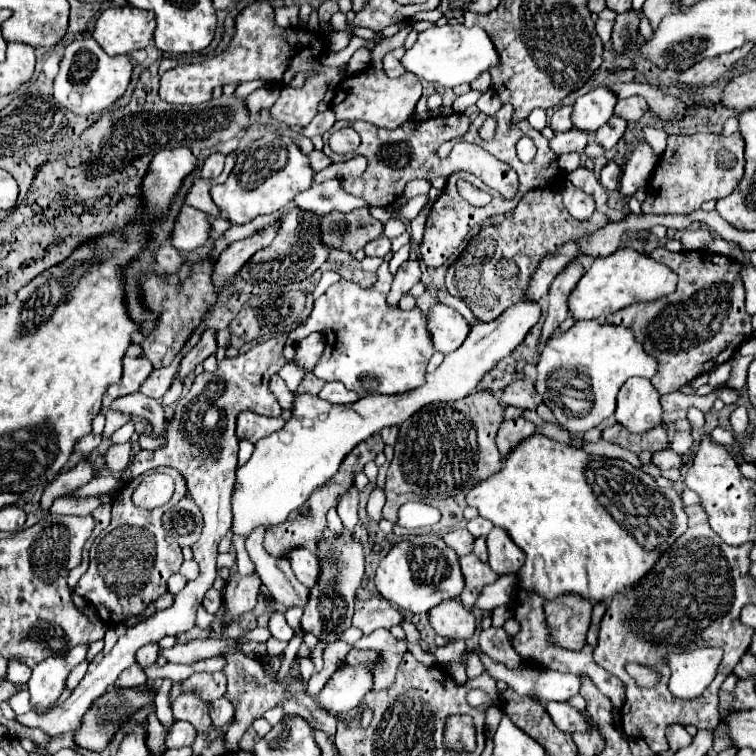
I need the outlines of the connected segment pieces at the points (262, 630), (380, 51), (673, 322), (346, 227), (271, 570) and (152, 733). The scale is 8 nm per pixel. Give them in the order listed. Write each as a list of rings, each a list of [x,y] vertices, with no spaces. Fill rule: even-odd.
[[[258,627],[247,633],[244,633],[240,639],[265,643],[271,637],[271,633],[267,627]]]
[[[407,25],[398,34],[384,38],[378,44],[378,48],[374,48],[376,60],[370,60],[370,66],[366,70],[362,70],[358,74],[350,74],[350,76],[342,78],[342,82],[338,82],[338,86],[334,88],[334,100],[330,102],[330,108],[336,114],[336,120],[364,120],[364,122],[370,122],[380,128],[398,128],[400,124],[404,124],[410,118],[410,114],[416,108],[416,102],[422,96],[422,84],[418,80],[418,76],[406,72],[400,78],[386,78],[386,74],[382,74],[382,58],[388,54],[388,48],[394,50],[394,48],[404,46],[404,40],[410,30],[412,30],[412,26]],[[362,80],[370,80],[370,82],[364,82],[364,94],[362,94]],[[344,94],[348,94],[348,98],[344,98]]]
[[[656,248],[650,252],[650,258],[656,262],[662,262],[670,266],[678,274],[678,288],[674,294],[660,298],[650,304],[634,304],[628,306],[626,310],[620,310],[618,314],[612,314],[606,318],[610,324],[620,324],[632,330],[634,338],[642,348],[646,348],[646,354],[654,356],[658,362],[658,374],[652,378],[652,386],[660,394],[668,394],[678,390],[680,386],[688,384],[696,376],[704,372],[712,372],[720,362],[728,362],[734,352],[752,336],[752,326],[750,326],[750,316],[744,308],[744,282],[740,274],[740,262],[734,258],[726,258],[722,254],[714,254],[708,250],[694,250],[694,252],[670,252],[666,248]]]
[[[358,208],[352,212],[330,212],[322,216],[322,240],[344,252],[354,254],[368,242],[382,234],[382,222],[372,218],[368,208]]]
[[[258,528],[254,534],[250,534],[246,542],[248,556],[254,562],[256,572],[262,578],[262,584],[270,590],[274,600],[284,604],[286,608],[294,608],[294,606],[304,608],[308,588],[302,586],[298,578],[294,578],[294,572],[290,570],[290,564],[286,560],[274,558],[262,548],[262,540],[264,540],[262,532],[264,530]]]
[[[152,714],[148,718],[148,736],[146,744],[148,749],[154,754],[164,753],[167,748],[165,745],[166,730],[162,726],[162,722]]]

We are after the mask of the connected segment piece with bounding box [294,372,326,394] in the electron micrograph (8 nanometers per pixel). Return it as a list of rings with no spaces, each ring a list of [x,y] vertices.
[[[308,372],[308,374],[302,378],[302,382],[300,382],[300,386],[298,386],[298,390],[296,390],[294,394],[318,394],[324,384],[326,384],[324,380],[320,380],[320,378],[316,378],[314,374]]]

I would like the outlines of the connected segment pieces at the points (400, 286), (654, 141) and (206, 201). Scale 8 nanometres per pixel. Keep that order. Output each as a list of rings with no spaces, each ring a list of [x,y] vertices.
[[[404,262],[392,282],[392,290],[388,294],[388,304],[398,304],[398,300],[414,286],[420,282],[420,268],[418,262]]]
[[[644,126],[644,136],[655,155],[660,158],[667,147],[668,136],[666,136],[666,132],[664,130],[656,130],[656,128],[650,128],[650,126]]]
[[[220,176],[220,178],[214,178],[214,180],[196,178],[192,190],[190,190],[188,196],[186,196],[186,204],[192,206],[192,208],[202,210],[204,214],[208,214],[208,216],[212,216],[212,218],[218,218],[218,216],[220,216],[220,210],[214,206],[214,200],[210,198],[210,188],[212,188],[214,184],[222,184],[224,178],[226,178],[226,176]]]

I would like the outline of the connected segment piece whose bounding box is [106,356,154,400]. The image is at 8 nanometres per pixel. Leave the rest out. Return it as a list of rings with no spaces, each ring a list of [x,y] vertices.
[[[140,356],[140,358],[124,358],[124,374],[122,374],[122,380],[118,384],[112,384],[108,388],[108,398],[110,400],[116,400],[116,398],[122,398],[122,396],[128,396],[128,394],[134,394],[138,392],[138,388],[142,386],[142,382],[152,374],[152,364],[148,358]]]

